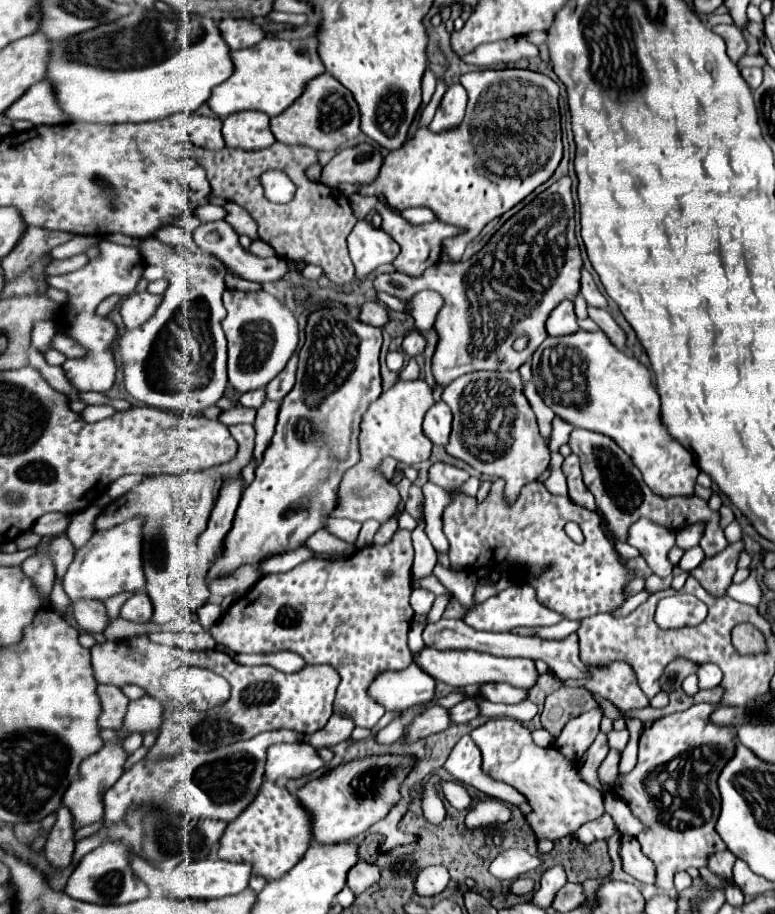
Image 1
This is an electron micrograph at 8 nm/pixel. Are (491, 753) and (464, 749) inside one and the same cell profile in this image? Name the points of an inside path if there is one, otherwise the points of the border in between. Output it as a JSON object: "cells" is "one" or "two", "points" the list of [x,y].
{"cells":"two","points":[[470,734],[474,743],[481,751],[481,770],[492,779],[512,786],[526,798],[526,803]]}

